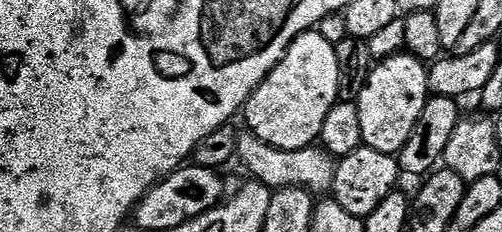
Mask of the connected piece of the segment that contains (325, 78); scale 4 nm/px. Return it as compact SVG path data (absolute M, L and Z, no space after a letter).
M315 29L299 34L290 44L286 56L262 80L262 84L250 96L246 107L248 114L247 129L258 135L266 144L279 150L297 150L313 145L316 137L326 130L326 116L330 116L330 108L334 108L339 99L338 92L338 56L336 47L325 40Z

